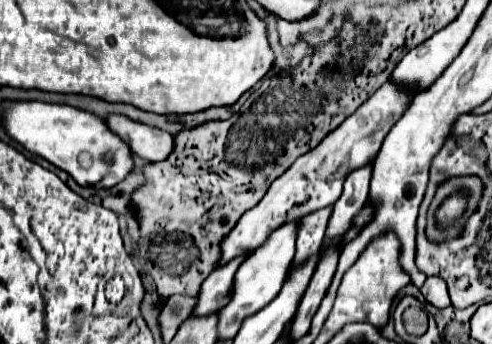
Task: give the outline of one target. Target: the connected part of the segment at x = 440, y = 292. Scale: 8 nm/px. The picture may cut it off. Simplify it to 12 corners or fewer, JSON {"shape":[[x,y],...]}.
{"shape":[[429,276],[421,294],[435,308],[451,306],[447,284],[439,276]]}

